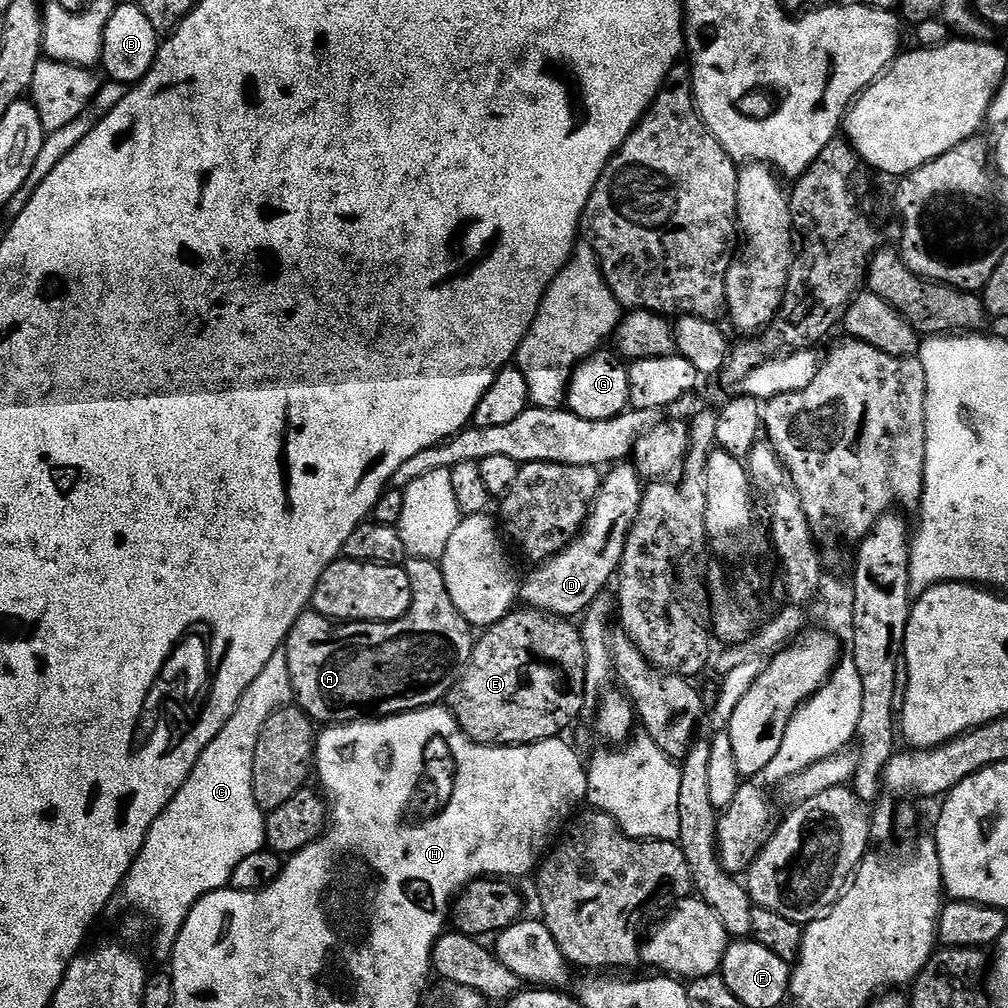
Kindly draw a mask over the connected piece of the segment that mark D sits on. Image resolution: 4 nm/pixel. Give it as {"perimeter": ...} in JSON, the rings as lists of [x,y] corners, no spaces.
{"perimeter":[[[624,462],[611,467],[601,479],[599,494],[588,513],[583,531],[572,540],[570,546],[533,567],[536,569],[528,577],[523,577],[519,585],[519,599],[524,600],[527,607],[554,616],[574,618],[583,615],[589,605],[603,595],[602,590],[619,571],[622,551],[625,550],[630,526],[637,517],[643,489],[641,478],[633,465]]]}

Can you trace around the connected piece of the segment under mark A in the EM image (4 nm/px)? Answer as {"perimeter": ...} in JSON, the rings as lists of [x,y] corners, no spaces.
{"perimeter":[[[409,559],[406,564],[408,574],[412,578],[412,605],[410,610],[402,618],[391,620],[390,622],[366,622],[365,620],[354,620],[351,622],[337,622],[327,620],[314,610],[305,611],[303,616],[296,619],[296,625],[290,630],[286,641],[286,651],[290,662],[290,682],[295,699],[299,707],[303,708],[307,716],[311,716],[313,721],[324,726],[334,724],[350,724],[353,720],[363,720],[365,718],[383,718],[386,716],[397,716],[403,712],[417,712],[419,708],[431,708],[439,705],[452,691],[452,687],[463,676],[464,671],[474,659],[474,628],[455,608],[450,594],[447,592],[446,578],[443,576],[441,565],[435,560]]]}

